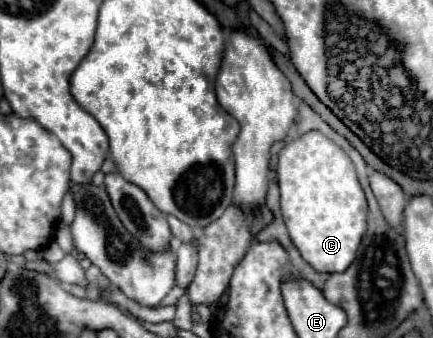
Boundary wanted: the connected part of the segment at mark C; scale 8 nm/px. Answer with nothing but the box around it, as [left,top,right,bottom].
[278,130,368,272]

